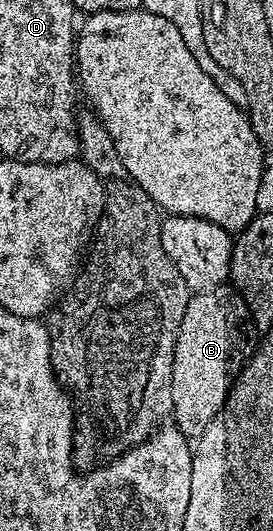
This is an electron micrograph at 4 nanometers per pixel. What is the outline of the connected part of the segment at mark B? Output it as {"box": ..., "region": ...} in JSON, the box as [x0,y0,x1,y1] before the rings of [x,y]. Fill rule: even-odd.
{"box":[172,286,256,438],"region":[[[215,286],[207,288],[204,292],[194,292],[191,295],[188,306],[184,310],[184,318],[180,318],[180,330],[176,334],[176,346],[174,347],[174,357],[172,358],[172,424],[173,427],[179,428],[188,438],[197,438],[204,434],[204,430],[208,430],[208,426],[212,422],[212,418],[216,418],[216,414],[224,406],[224,402],[230,393],[230,387],[233,386],[235,380],[238,379],[238,373],[242,371],[247,360],[254,355],[256,351],[256,329],[254,323],[250,321],[250,311],[244,302],[244,298],[240,298],[240,294],[232,286]]]}

